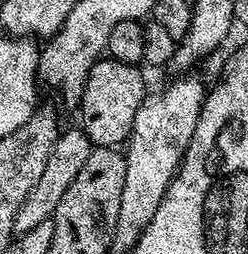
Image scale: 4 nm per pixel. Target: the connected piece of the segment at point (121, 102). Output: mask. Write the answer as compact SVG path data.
M100 59L89 71L81 110L83 109L83 134L95 147L119 147L131 136L133 119L137 119L137 111L141 107L145 90L140 70L133 65L120 61Z

